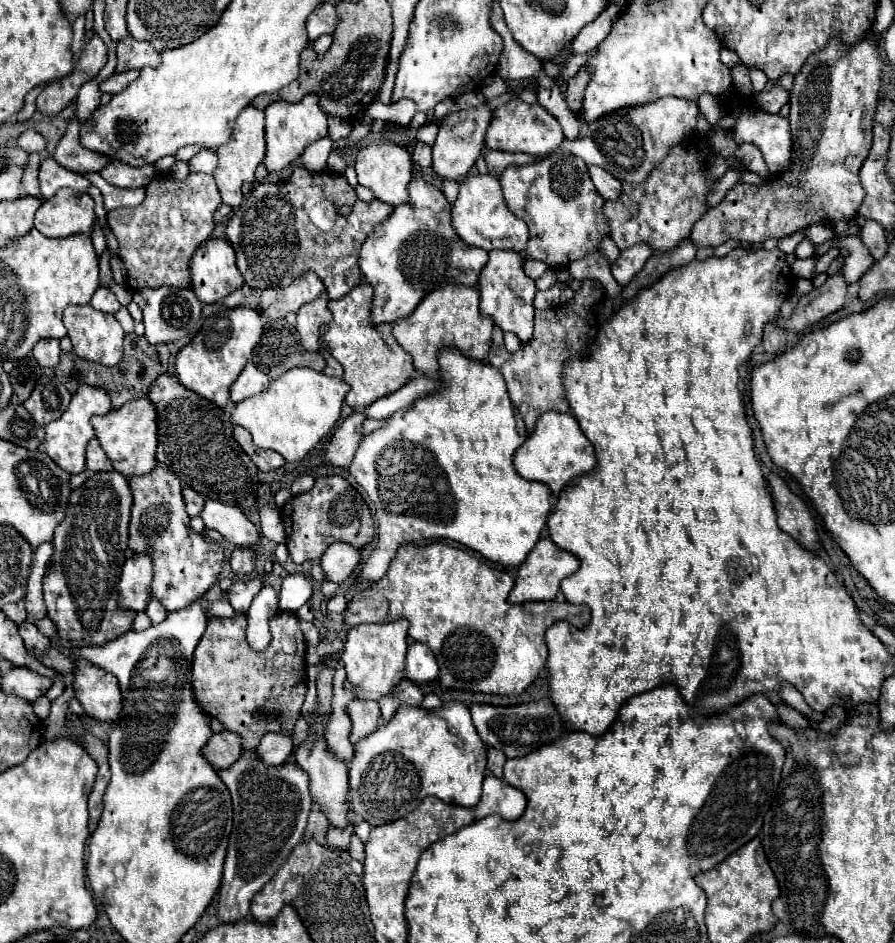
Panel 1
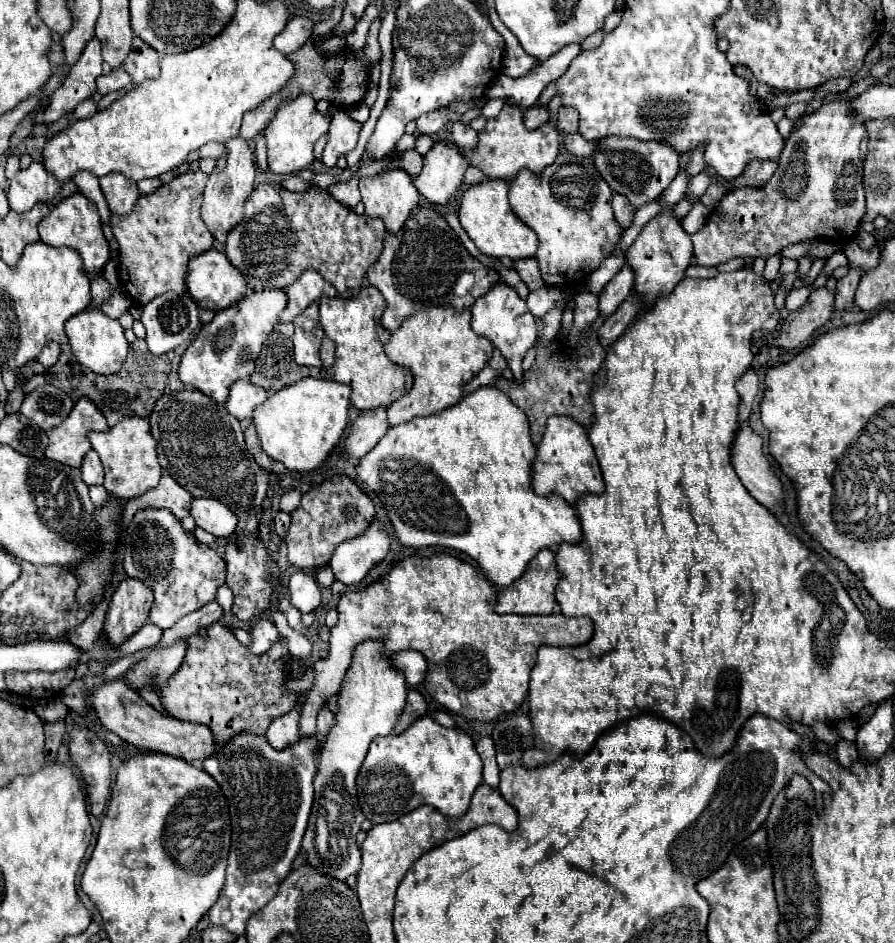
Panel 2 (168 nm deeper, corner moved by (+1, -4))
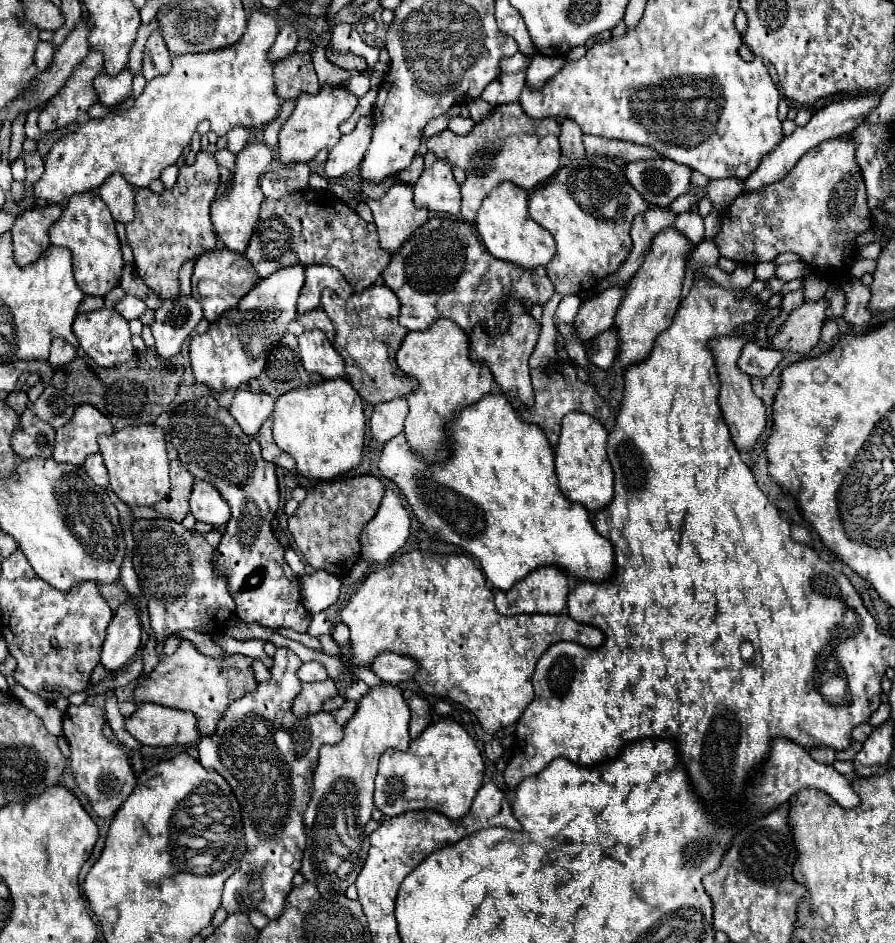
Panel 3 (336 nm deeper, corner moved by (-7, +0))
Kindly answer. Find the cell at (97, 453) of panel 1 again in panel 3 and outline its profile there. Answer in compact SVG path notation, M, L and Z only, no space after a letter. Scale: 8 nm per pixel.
M94 453L86 459L84 463L84 469L88 471L88 475L92 477L92 481L100 487L108 487L108 473L106 473L106 465L104 465L104 459L100 453Z

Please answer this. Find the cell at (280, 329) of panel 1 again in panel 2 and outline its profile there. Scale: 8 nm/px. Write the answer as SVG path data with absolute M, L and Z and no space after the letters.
M272 333L256 359L256 371L250 375L250 381L266 391L278 391L296 383L304 377L324 379L326 371L318 367L300 367L292 357L292 343L280 333Z

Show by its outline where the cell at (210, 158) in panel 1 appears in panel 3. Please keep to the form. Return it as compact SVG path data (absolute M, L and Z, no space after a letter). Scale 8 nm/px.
M220 149L220 151L214 153L214 159L220 167L226 167L228 171L232 171L232 165L234 165L234 155L232 153L228 153L226 149Z

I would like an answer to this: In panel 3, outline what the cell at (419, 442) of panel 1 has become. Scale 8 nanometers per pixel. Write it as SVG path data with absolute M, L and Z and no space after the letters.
M486 393L480 401L476 401L476 403L468 405L468 407L464 407L464 409L458 413L458 417L456 417L452 423L446 425L446 441L444 441L444 447L446 447L446 453L448 453L446 461L436 461L436 463L434 463L434 461L424 461L424 459L418 459L416 453L412 453L412 449L410 449L410 445L408 445L408 441L406 441L406 435L400 433L400 435L392 437L392 439L384 445L382 455L380 455L378 469L380 469L380 473L382 473L386 479L390 479L392 483L398 485L398 489L404 493L404 497L406 497L410 509L416 513L420 525L422 525L434 539L440 539L440 541L444 541L444 543L452 543L452 545L458 545L458 547L462 545L464 551L468 551L470 555L474 555L474 557L480 561L480 567L482 567L486 579L488 579L496 589L508 591L514 583L522 581L530 571L534 571L536 567L542 567L542 565L558 565L560 569L572 573L576 579L604 581L606 577L612 575L612 571L614 571L614 547L612 547L612 543L610 543L606 537L602 537L602 535L596 533L596 529L592 527L590 515L588 515L588 511L586 511L584 505L572 503L572 501L568 501L568 499L560 493L560 489L558 489L558 479L556 479L556 473L554 473L554 451L552 451L552 447L550 447L550 443L548 443L544 431L542 431L538 425L534 425L534 423L524 423L524 421L518 417L518 413L514 411L512 403L510 403L504 395Z

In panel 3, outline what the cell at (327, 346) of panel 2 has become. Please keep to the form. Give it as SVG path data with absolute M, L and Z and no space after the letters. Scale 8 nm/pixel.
M316 307L312 313L302 315L302 317L298 317L298 319L300 319L300 323L302 323L306 329L320 329L320 331L326 333L326 337L328 337L330 341L336 339L334 325L332 325L332 321L328 321L328 315L324 313L322 307Z

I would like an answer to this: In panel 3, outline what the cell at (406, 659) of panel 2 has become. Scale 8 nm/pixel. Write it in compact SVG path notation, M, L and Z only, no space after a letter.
M382 653L374 663L372 663L372 671L386 683L398 685L402 681L412 679L418 673L420 665L416 659L412 657L404 657L404 655L394 655L394 653Z

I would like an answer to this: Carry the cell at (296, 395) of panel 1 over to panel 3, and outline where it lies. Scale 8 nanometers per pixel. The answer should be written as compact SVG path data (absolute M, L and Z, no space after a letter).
M342 377L292 389L276 399L272 413L276 445L296 459L300 475L310 479L336 479L360 465L366 419L362 397Z

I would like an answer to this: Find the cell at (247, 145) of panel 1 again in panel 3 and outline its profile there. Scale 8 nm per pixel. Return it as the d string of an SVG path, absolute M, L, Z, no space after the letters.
M258 141L246 143L244 149L236 155L236 167L234 167L234 177L230 181L230 189L226 189L224 193L218 193L218 197L210 205L210 217L212 217L214 229L222 239L222 243L226 245L226 249L230 251L244 253L252 237L252 231L260 213L260 203L264 201L264 195L258 185L258 177L266 171L272 157L274 157L272 149L266 147L264 143L258 143Z

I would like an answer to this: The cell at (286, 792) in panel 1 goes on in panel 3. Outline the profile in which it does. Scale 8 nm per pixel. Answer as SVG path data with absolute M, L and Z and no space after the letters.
M276 647L274 667L270 669L272 679L266 683L258 683L258 689L254 693L246 693L244 697L234 701L228 707L228 713L224 713L224 721L220 723L218 731L212 737L202 737L198 743L200 763L206 769L214 769L222 773L222 777L230 783L240 803L242 821L244 821L246 853L240 861L240 867L224 883L222 907L226 909L226 913L238 913L238 911L250 913L244 901L238 899L236 895L244 895L254 873L260 875L262 891L264 891L264 899L256 905L256 911L260 911L268 919L276 919L282 913L284 899L292 889L292 877L300 871L302 853L306 847L304 811L312 797L312 775L318 765L318 749L324 743L336 743L342 737L342 727L336 725L332 713L320 711L318 715L312 715L306 719L296 719L292 715L292 701L300 693L300 679L294 675L300 663L302 661L298 659L294 651L290 651L288 647Z

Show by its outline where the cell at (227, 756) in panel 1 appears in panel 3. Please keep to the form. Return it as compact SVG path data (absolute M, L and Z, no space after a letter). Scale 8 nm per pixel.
M142 703L136 707L136 711L126 717L124 721L126 731L140 741L142 745L152 745L152 747L184 747L184 749L192 749L198 745L200 741L200 731L198 731L198 719L190 713L190 711L178 711L178 709L170 709L170 707L162 707L156 703Z

